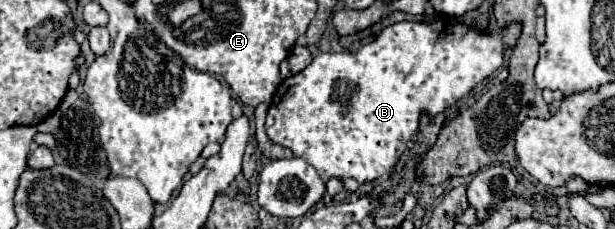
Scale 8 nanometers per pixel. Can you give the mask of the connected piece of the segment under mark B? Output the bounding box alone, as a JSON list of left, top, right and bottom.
[267,16,521,184]

